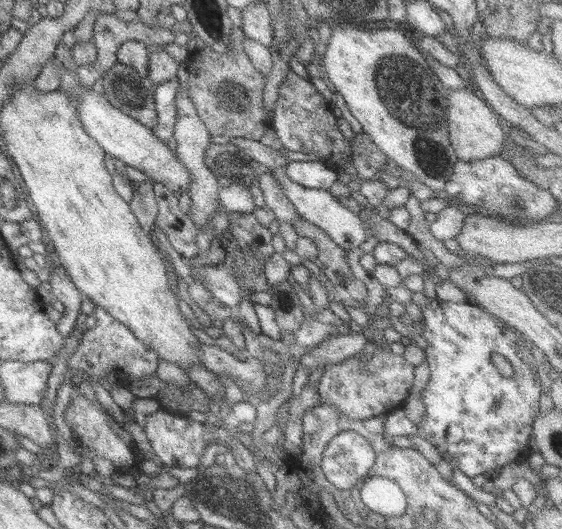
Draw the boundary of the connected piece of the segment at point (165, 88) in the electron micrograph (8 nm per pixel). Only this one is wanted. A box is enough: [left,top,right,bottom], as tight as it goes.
[151,78,179,144]

